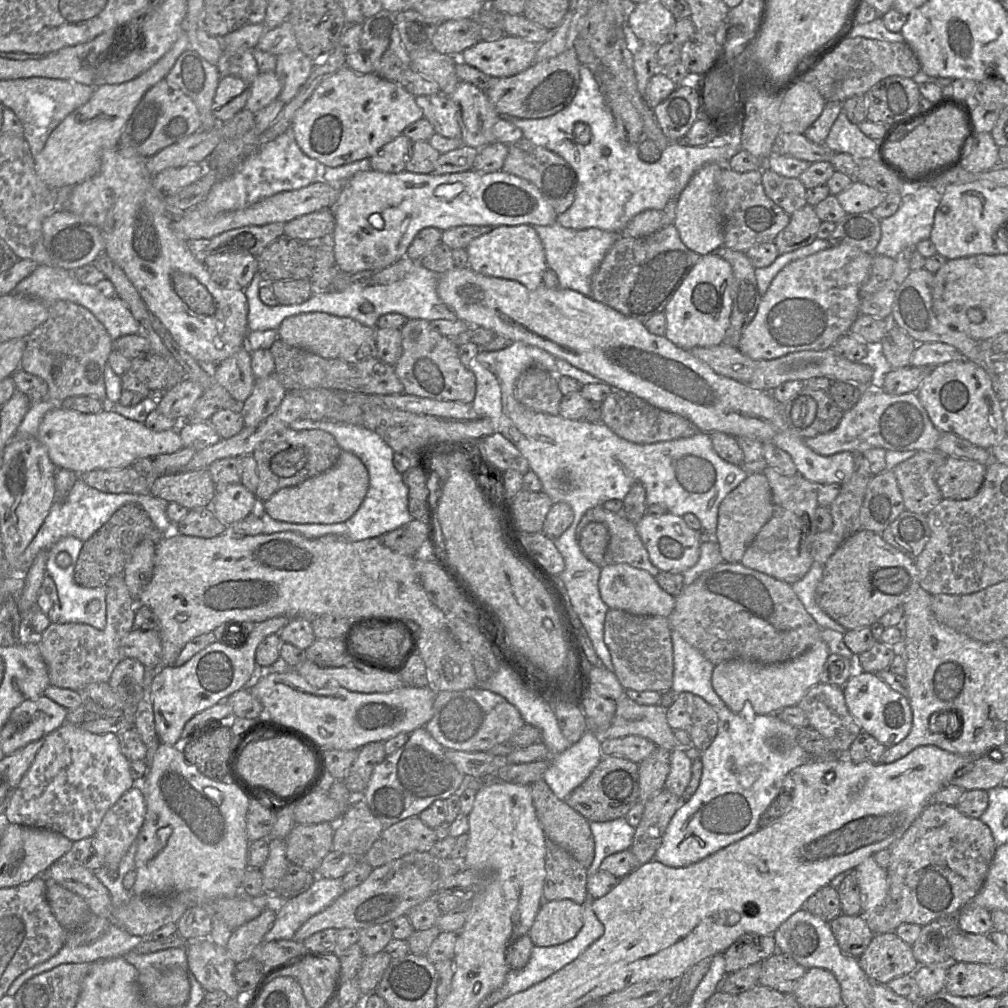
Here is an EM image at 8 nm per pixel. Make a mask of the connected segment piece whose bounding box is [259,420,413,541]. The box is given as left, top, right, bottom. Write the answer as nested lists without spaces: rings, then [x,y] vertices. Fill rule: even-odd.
[[[297,420],[292,422],[289,427],[293,430],[321,429],[330,433],[341,450],[353,453],[365,465],[369,474],[369,488],[358,510],[345,522],[334,524],[292,524],[274,520],[264,512],[259,517],[263,522],[263,534],[291,531],[310,539],[325,535],[336,535],[351,541],[359,541],[382,537],[384,534],[401,527],[413,519],[408,511],[408,487],[403,482],[402,474],[393,466],[395,452],[377,433],[360,425],[330,421]]]

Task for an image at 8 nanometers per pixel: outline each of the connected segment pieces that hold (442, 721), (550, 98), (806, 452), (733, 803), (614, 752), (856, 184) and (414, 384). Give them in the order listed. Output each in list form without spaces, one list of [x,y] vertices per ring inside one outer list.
[[[474,687],[461,691],[438,691],[433,716],[424,727],[445,749],[479,752],[508,741],[524,724],[518,709],[506,698]]]
[[[575,49],[556,57],[535,61],[528,69],[511,77],[492,78],[485,91],[500,116],[539,119],[552,116],[568,106],[580,84],[580,66]]]
[[[457,268],[439,275],[437,293],[441,301],[452,310],[459,320],[469,326],[480,326],[493,331],[497,336],[513,342],[523,342],[543,349],[556,359],[567,361],[612,387],[645,400],[652,406],[680,415],[691,421],[700,431],[723,432],[734,437],[748,437],[762,443],[772,443],[787,452],[805,479],[819,485],[847,482],[854,468],[854,454],[849,451],[829,456],[811,450],[787,425],[781,410],[769,391],[749,387],[734,379],[713,371],[707,364],[692,355],[689,350],[674,345],[665,336],[650,333],[644,323],[619,313],[613,308],[593,300],[579,292],[562,288],[539,286],[529,290],[517,281],[485,276],[471,268]]]
[[[671,631],[671,640],[674,664],[671,691],[688,692],[701,697],[713,707],[718,716],[717,734],[711,745],[701,753],[702,776],[699,786],[693,796],[682,802],[676,810],[653,858],[669,867],[686,867],[754,833],[758,829],[760,815],[782,791],[784,777],[795,767],[813,758],[799,745],[798,728],[784,722],[777,714],[759,715],[730,710],[712,687],[715,665],[688,644],[677,631]]]
[[[626,736],[602,741],[601,753],[603,757],[622,757],[639,764],[649,757],[656,747],[652,741],[644,737]]]
[[[852,180],[851,185],[836,195],[846,213],[870,212],[880,205],[886,194],[858,180]]]
[[[407,319],[400,328],[402,354],[393,366],[403,385],[404,394],[438,401],[458,401],[472,404],[476,394],[476,378],[464,366],[458,355],[459,346],[435,331],[430,322],[423,319]]]

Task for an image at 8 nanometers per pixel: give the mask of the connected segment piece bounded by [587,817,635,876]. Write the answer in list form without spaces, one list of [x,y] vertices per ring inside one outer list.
[[[626,817],[617,818],[607,822],[589,822],[594,839],[594,859],[587,875],[593,875],[599,871],[601,862],[609,855],[624,850],[629,850],[635,828],[630,826]]]

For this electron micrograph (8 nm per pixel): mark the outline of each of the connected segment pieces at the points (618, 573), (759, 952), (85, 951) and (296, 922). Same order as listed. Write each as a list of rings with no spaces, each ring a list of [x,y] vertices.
[[[625,563],[601,567],[598,588],[601,599],[610,609],[618,609],[637,616],[667,618],[674,609],[675,597],[664,591],[655,577],[645,570]]]
[[[745,935],[735,941],[724,953],[727,974],[762,962],[777,951],[773,935]]]
[[[111,924],[108,930],[95,942],[78,947],[64,945],[53,957],[25,971],[13,981],[6,995],[14,996],[27,980],[56,966],[68,963],[94,963],[99,960],[123,956],[132,951],[144,939],[146,938],[131,935],[117,925]]]
[[[315,874],[308,890],[279,905],[276,920],[263,942],[292,940],[306,921],[330,906],[344,892],[341,878],[322,878]]]

